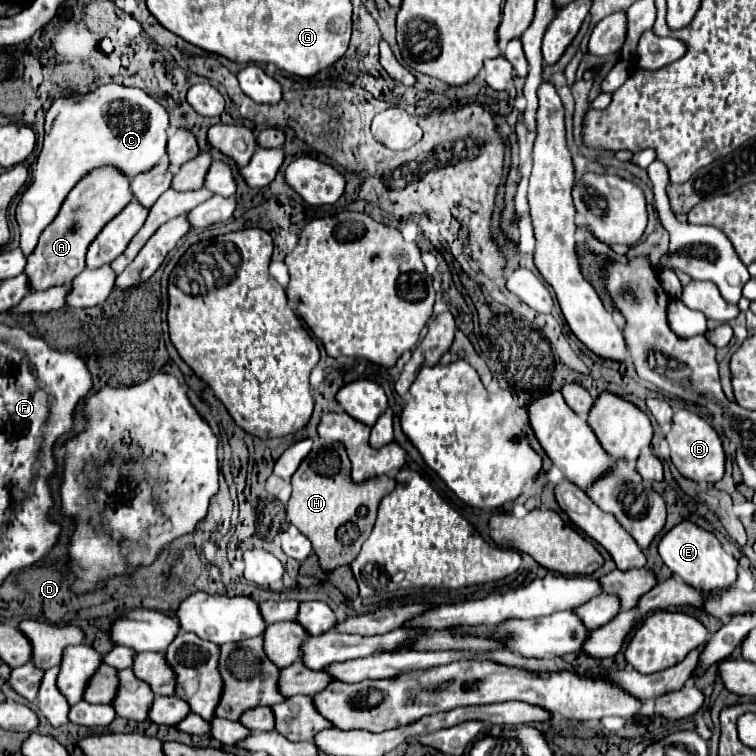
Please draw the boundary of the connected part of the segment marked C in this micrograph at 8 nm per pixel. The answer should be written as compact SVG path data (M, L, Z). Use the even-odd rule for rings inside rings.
M106 84L88 94L56 100L46 114L44 146L34 164L32 182L16 208L22 252L26 256L32 254L42 230L56 218L66 194L92 168L112 164L130 178L154 168L166 154L166 130L168 114L164 106L140 88Z

